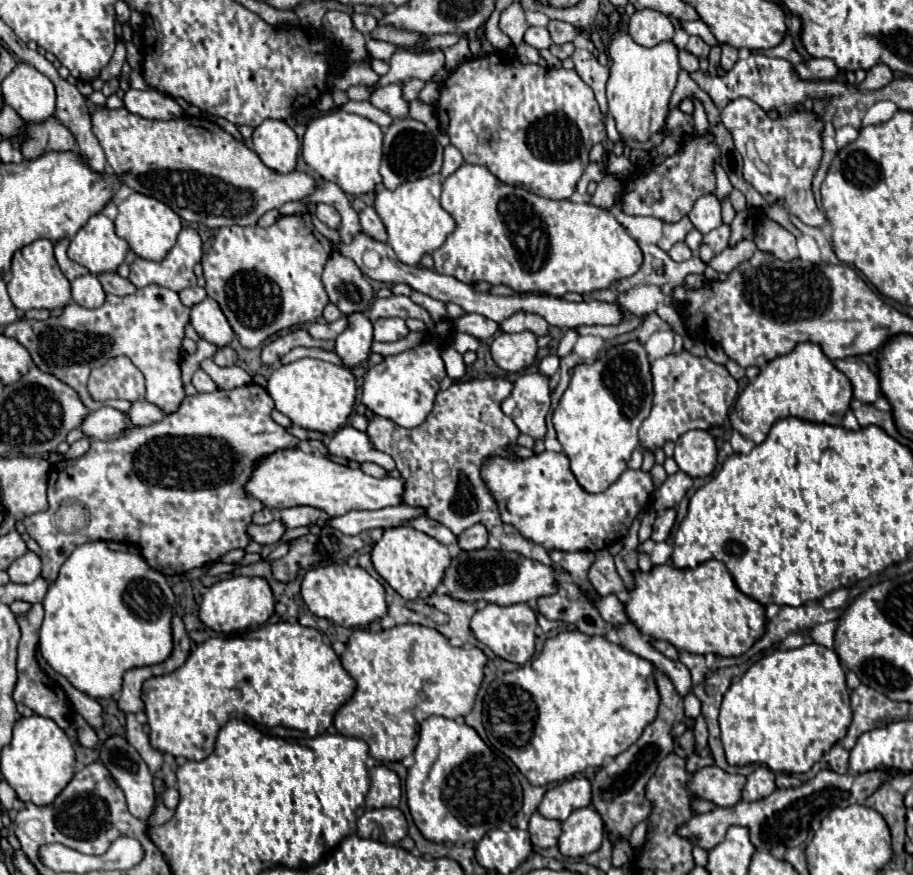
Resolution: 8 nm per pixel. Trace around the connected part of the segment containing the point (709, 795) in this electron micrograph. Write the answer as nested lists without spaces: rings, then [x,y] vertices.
[[[702,767],[694,773],[688,789],[694,797],[708,799],[716,807],[732,807],[740,801],[744,783],[742,775],[728,775],[720,767]]]

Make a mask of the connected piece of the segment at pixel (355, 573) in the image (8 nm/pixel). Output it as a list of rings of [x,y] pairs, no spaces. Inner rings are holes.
[[[332,563],[328,567],[306,571],[302,581],[302,599],[316,617],[330,619],[342,627],[366,627],[388,613],[382,583],[362,567],[348,567],[346,563]]]

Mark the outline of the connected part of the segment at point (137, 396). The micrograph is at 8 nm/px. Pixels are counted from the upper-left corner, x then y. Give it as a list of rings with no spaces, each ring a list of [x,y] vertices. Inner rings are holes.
[[[112,357],[102,367],[92,371],[88,391],[94,399],[118,397],[130,402],[144,400],[145,379],[128,357]]]

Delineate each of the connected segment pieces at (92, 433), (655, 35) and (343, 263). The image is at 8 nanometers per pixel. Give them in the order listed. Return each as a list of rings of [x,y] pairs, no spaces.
[[[102,407],[98,411],[92,411],[84,421],[80,423],[80,431],[90,439],[116,439],[124,429],[128,427],[128,417],[122,411],[116,411],[112,407]]]
[[[644,9],[644,11],[636,11],[630,17],[628,33],[636,43],[644,47],[652,47],[658,45],[660,41],[672,41],[674,25],[668,15],[652,9]]]
[[[340,253],[330,255],[322,273],[322,285],[330,303],[334,303],[344,315],[364,311],[370,305],[372,287],[368,279],[360,273],[352,259]]]

